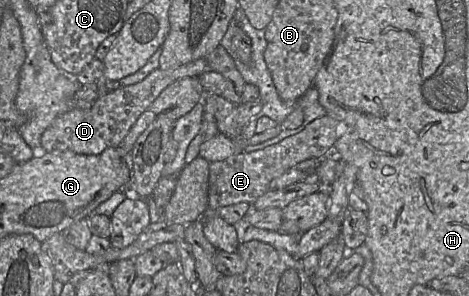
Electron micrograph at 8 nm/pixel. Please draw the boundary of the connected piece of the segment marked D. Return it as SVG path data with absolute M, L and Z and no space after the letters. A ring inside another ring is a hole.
M205 58L189 62L174 69L162 70L160 68L152 71L142 81L127 86L113 85L107 93L102 94L91 106L90 109L71 109L56 117L51 125L44 131L41 137L41 148L34 149L35 157L41 157L45 153L54 151L72 151L83 155L98 155L109 147L117 148L141 116L141 114L154 102L159 94L169 85L178 79L185 77L199 77L204 72L211 71Z

